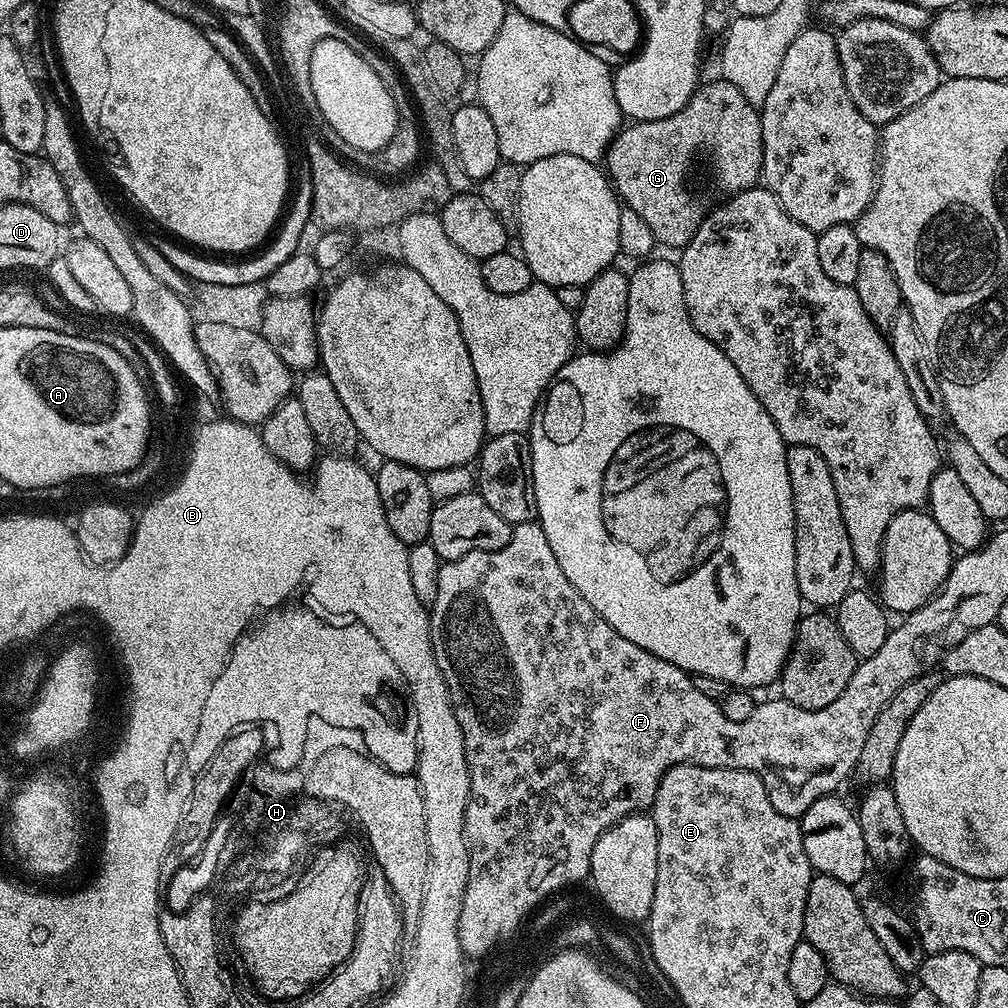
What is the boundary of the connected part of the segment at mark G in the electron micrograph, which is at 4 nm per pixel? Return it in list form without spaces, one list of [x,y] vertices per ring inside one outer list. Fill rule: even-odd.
[[[726,79],[701,83],[678,114],[621,127],[608,146],[606,172],[616,195],[650,226],[657,245],[684,249],[706,215],[705,209],[700,209],[699,202],[688,193],[688,163],[699,152],[708,155],[716,184],[724,194],[757,187],[764,153],[760,109]]]

